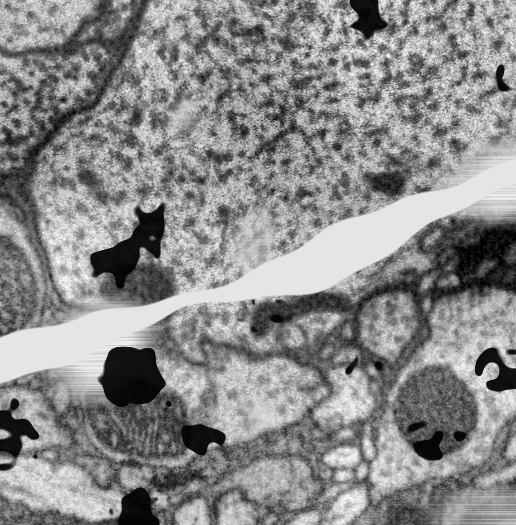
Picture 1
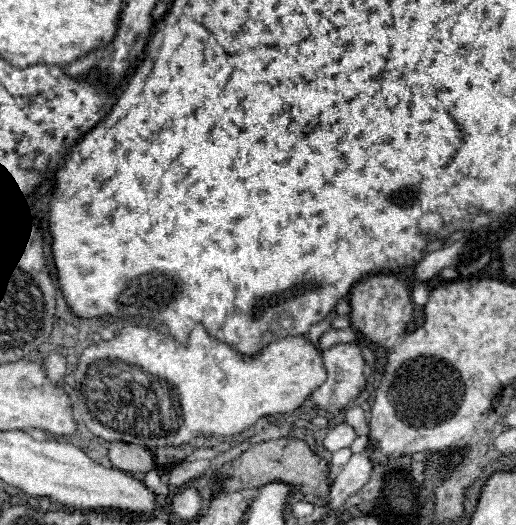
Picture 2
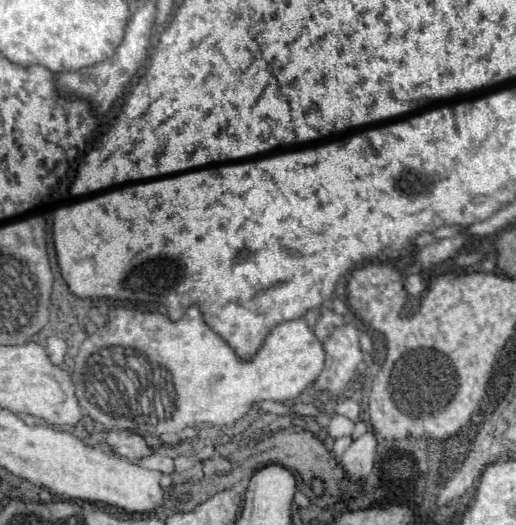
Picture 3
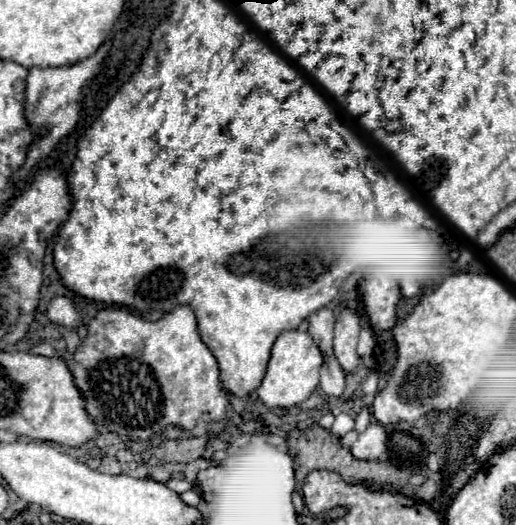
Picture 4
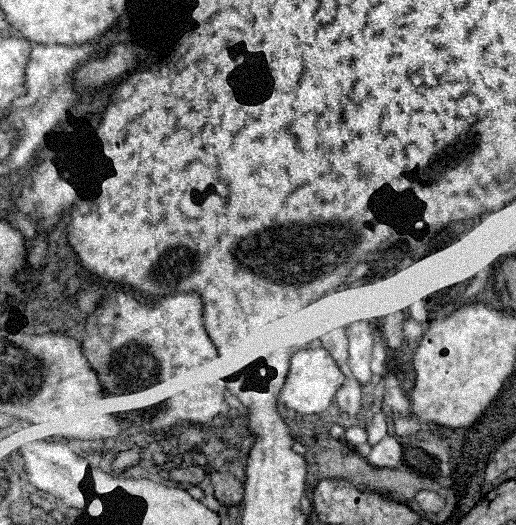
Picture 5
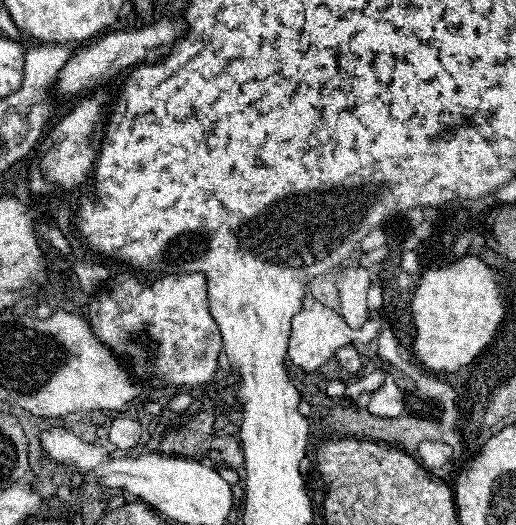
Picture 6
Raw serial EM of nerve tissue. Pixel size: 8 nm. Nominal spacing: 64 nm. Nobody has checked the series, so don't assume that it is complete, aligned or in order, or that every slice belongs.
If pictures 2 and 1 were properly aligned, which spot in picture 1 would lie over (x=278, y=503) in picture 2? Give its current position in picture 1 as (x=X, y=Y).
(x=284, y=516)

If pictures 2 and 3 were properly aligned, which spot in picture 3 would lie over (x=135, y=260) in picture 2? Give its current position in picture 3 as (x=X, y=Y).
(x=132, y=249)

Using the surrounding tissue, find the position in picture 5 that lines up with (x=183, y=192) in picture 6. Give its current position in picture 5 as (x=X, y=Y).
(x=179, y=201)

